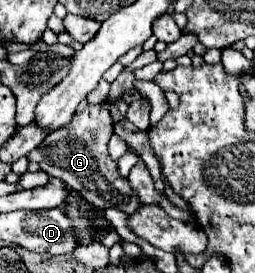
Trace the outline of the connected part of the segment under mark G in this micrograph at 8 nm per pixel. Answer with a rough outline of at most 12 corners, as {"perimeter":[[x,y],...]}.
{"perimeter":[[88,105],[28,155],[94,207],[140,201],[106,143],[112,119]]}

